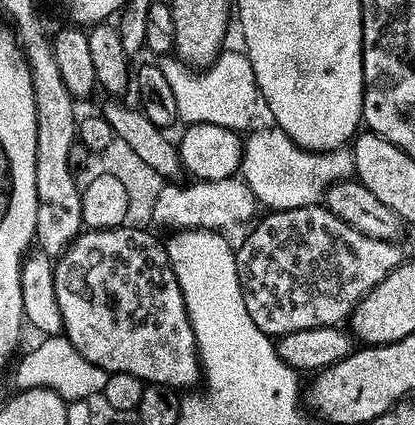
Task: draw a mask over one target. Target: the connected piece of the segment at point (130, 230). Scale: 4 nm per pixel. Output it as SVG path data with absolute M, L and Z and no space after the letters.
M132 225L122 226L120 229L90 230L81 234L68 249L58 258L55 265L55 294L61 309L64 321L64 334L77 351L98 370L106 374L125 373L131 374L145 384L163 385L170 389L184 391L198 385L203 379L203 370L200 357L197 351L197 340L194 329L191 327L189 312L185 305L185 296L182 295L182 288L179 287L177 276L174 273L172 258L169 255L168 246L159 241L147 231L135 229Z

